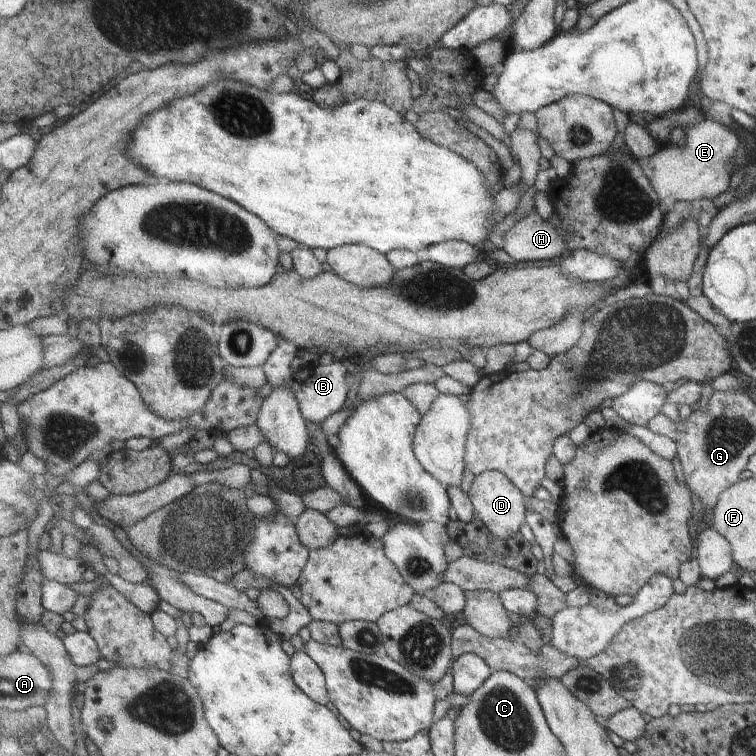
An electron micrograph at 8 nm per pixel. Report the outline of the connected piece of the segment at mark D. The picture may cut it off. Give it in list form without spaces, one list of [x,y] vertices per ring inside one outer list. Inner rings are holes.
[[[487,471],[477,475],[468,490],[477,514],[488,529],[499,538],[507,540],[518,534],[526,522],[525,498],[523,491],[504,473]]]

